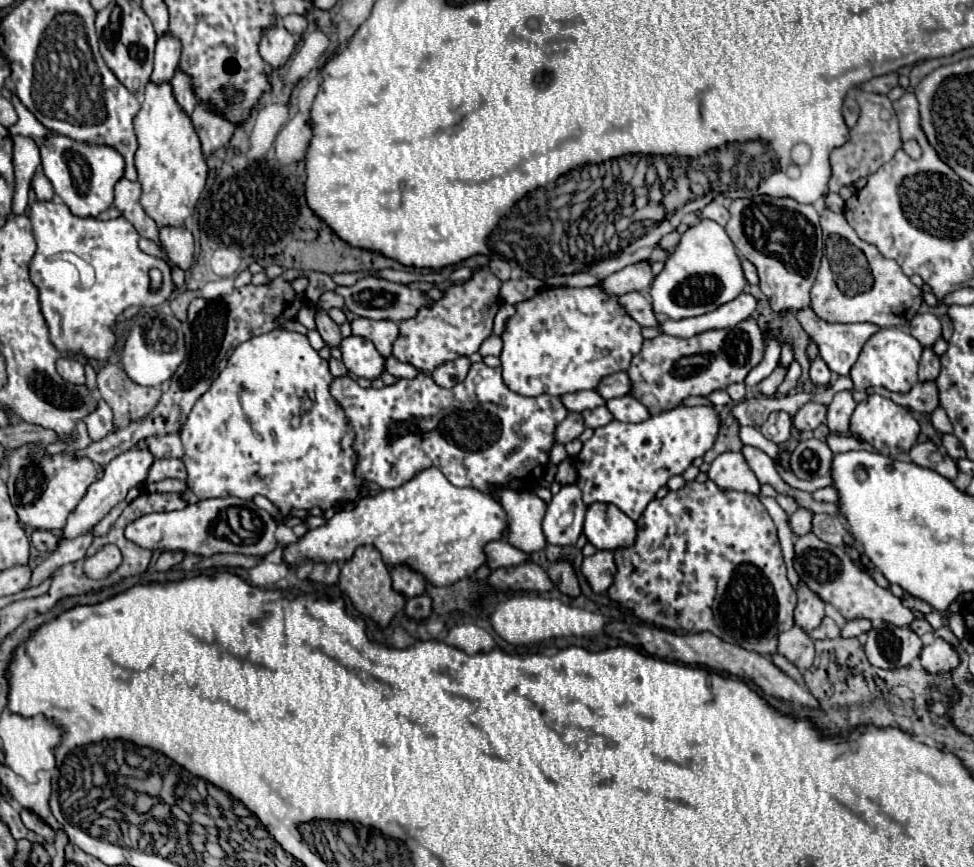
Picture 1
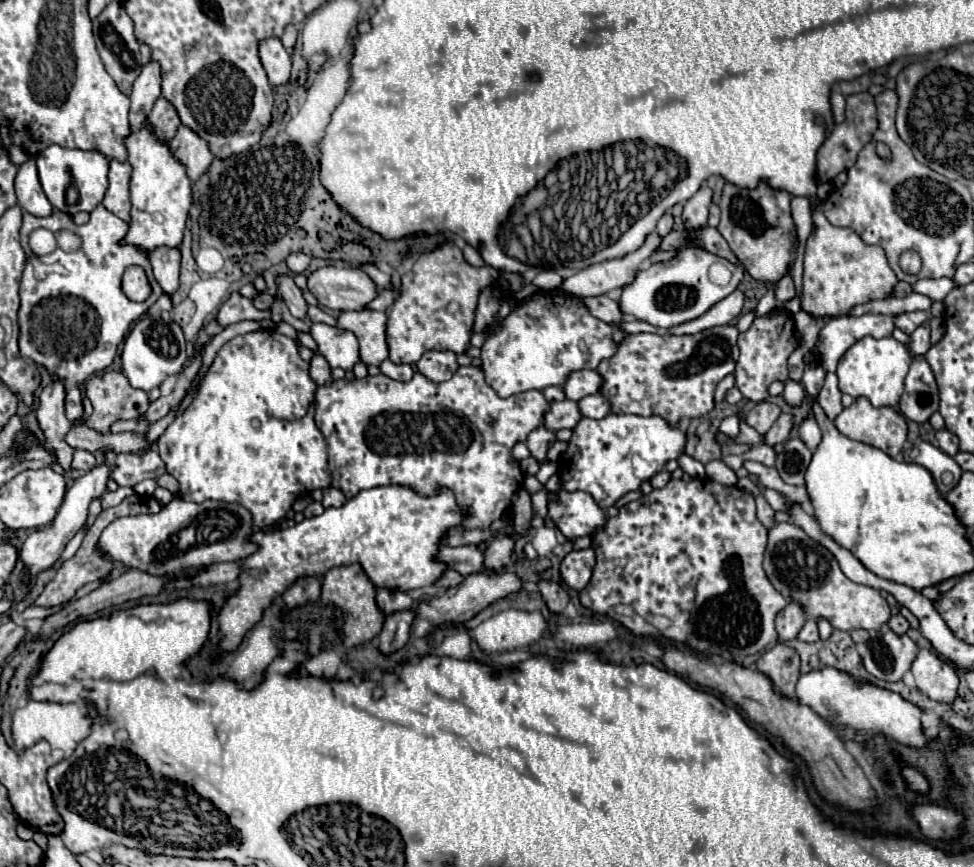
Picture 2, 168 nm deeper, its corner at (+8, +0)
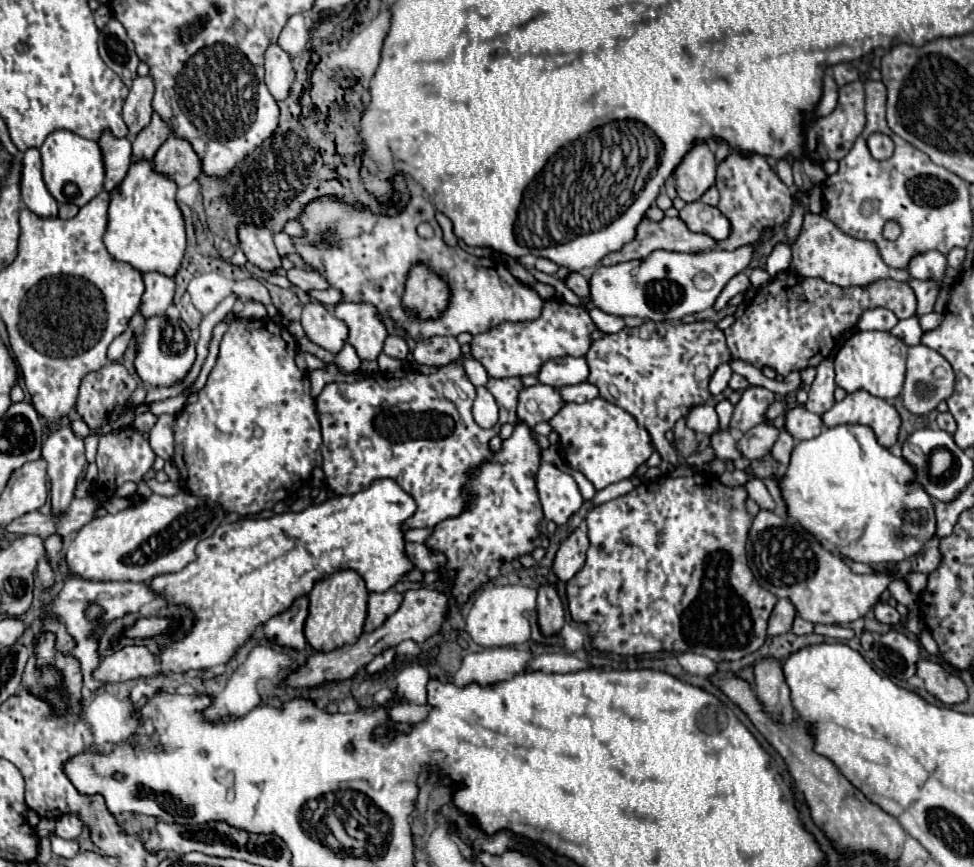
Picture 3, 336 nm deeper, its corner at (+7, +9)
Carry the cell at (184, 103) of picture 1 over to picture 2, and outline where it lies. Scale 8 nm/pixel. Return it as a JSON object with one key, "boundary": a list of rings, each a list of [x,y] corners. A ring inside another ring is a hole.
{"boundary":[[[163,96],[155,102],[151,114],[149,114],[149,122],[153,124],[155,128],[155,134],[169,142],[173,136],[175,136],[175,130],[177,126],[181,124],[179,116],[177,116],[177,110],[173,108],[173,104],[169,104],[169,100],[165,100]]]}

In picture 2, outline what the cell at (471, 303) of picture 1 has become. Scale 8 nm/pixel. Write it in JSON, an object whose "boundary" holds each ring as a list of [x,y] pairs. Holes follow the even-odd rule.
{"boundary":[[[443,244],[417,262],[401,278],[401,296],[387,316],[389,358],[395,364],[415,364],[427,350],[451,350],[463,354],[471,344],[477,296],[499,278],[491,266],[475,268],[455,244]]]}

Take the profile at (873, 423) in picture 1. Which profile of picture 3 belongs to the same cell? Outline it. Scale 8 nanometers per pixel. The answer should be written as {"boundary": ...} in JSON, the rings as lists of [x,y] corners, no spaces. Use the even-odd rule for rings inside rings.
{"boundary":[[[854,391],[850,395],[846,395],[840,403],[834,403],[832,409],[828,409],[824,415],[822,415],[822,423],[826,427],[836,427],[836,425],[844,425],[844,423],[860,423],[860,425],[866,425],[874,431],[876,435],[876,441],[882,445],[882,447],[892,447],[896,443],[896,437],[898,437],[898,429],[900,429],[900,415],[898,411],[884,399],[878,399],[866,391]]]}

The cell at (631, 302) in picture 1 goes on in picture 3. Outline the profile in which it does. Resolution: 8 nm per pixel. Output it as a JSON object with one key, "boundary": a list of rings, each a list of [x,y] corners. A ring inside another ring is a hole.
{"boundary":[[[570,271],[570,275],[566,277],[564,283],[566,283],[568,289],[572,289],[582,299],[586,299],[590,295],[590,291],[588,291],[588,279],[584,279],[584,275],[578,273],[578,271]]]}

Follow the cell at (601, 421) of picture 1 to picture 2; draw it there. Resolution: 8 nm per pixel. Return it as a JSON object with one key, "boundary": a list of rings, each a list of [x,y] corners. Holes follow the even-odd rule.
{"boundary":[[[563,400],[563,402],[551,402],[551,408],[545,416],[545,426],[549,430],[561,430],[561,428],[575,428],[577,420],[581,420],[581,410],[577,408],[577,402]]]}

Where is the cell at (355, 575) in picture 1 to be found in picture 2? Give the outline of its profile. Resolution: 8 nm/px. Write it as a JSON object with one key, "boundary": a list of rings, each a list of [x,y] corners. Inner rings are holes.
{"boundary":[[[349,564],[349,566],[337,566],[331,568],[323,576],[323,586],[321,586],[321,598],[327,604],[335,604],[337,608],[343,610],[345,614],[345,624],[343,624],[343,634],[345,634],[345,646],[361,646],[365,642],[371,642],[383,628],[385,614],[375,602],[375,586],[365,574],[361,564]]]}

